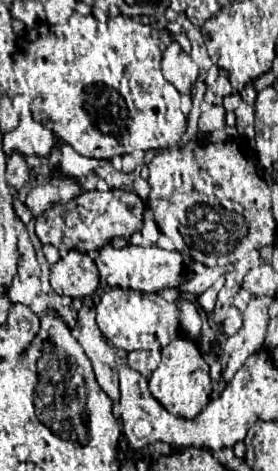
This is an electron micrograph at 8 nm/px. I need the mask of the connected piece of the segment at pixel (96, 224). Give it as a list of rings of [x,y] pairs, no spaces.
[[[120,188],[108,190],[82,190],[68,204],[54,208],[50,214],[36,218],[36,236],[42,244],[50,244],[58,250],[80,250],[94,254],[114,238],[128,240],[132,232],[142,228],[144,206],[136,194]]]

